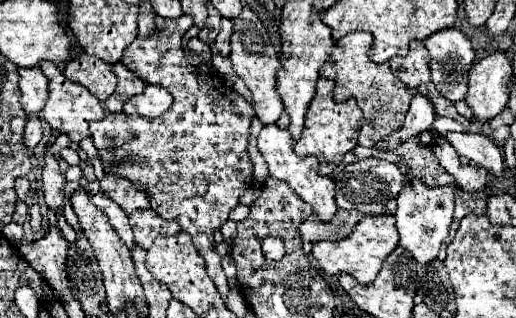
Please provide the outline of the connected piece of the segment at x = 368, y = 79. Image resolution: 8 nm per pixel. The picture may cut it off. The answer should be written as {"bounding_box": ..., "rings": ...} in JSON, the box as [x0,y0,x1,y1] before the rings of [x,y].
{"bounding_box":[321,31,411,147],"rings":[[[353,31],[351,35],[341,37],[329,59],[321,67],[321,77],[329,77],[335,81],[333,87],[333,99],[335,101],[345,101],[349,97],[357,99],[357,105],[363,111],[363,127],[359,133],[359,145],[371,147],[379,143],[383,137],[395,133],[397,129],[403,127],[405,113],[409,111],[411,103],[411,93],[409,89],[393,75],[389,65],[379,65],[369,59],[369,49],[373,43],[373,35],[365,31]]]}

